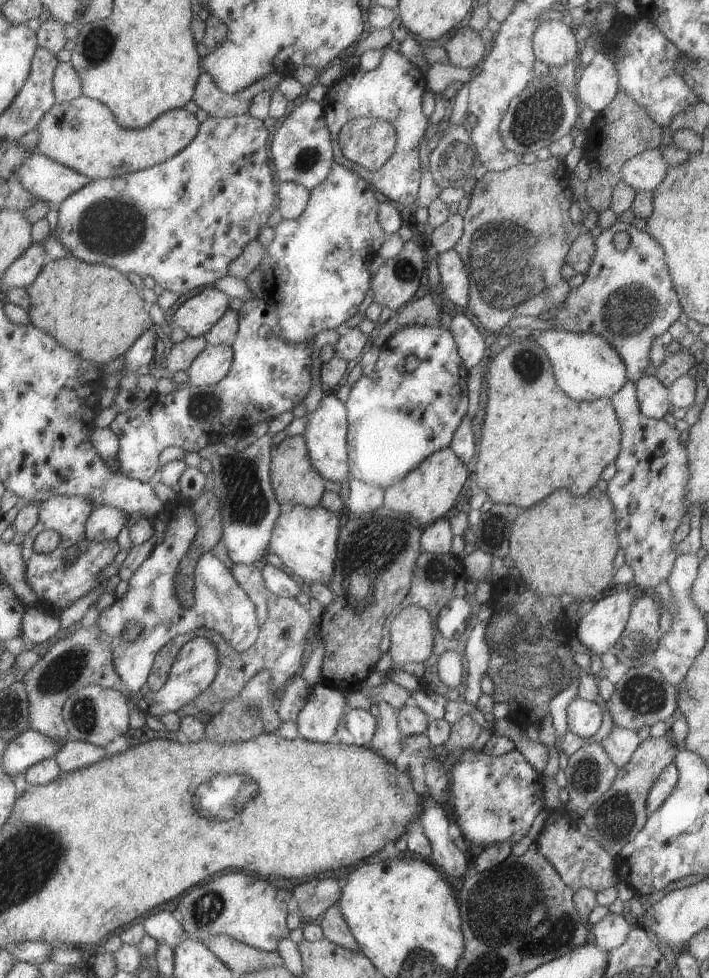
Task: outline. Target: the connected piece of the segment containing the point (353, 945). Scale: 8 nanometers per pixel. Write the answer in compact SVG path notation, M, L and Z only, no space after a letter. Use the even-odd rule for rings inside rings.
M340 904L328 909L324 917L323 926L327 938L336 944L340 944L340 946L344 946L344 948L348 948L348 950L352 950L352 952L362 951L362 945L358 942L356 934L352 932L352 926L346 920Z

